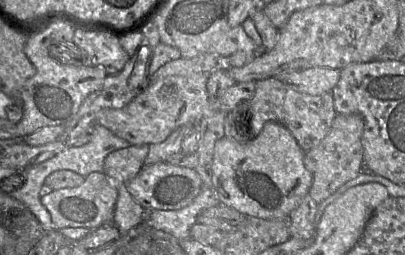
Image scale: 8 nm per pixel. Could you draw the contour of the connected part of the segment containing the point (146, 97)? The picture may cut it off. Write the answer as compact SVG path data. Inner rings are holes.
M192 73L189 76L168 76L148 85L126 106L106 108L97 112L94 125L109 129L131 145L158 144L163 142L176 128L186 123L197 123L209 110L207 93L208 74Z

